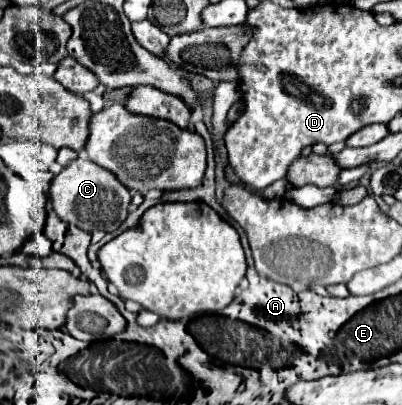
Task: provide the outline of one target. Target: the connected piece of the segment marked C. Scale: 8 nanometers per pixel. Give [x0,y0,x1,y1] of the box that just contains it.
[50,157,130,233]

